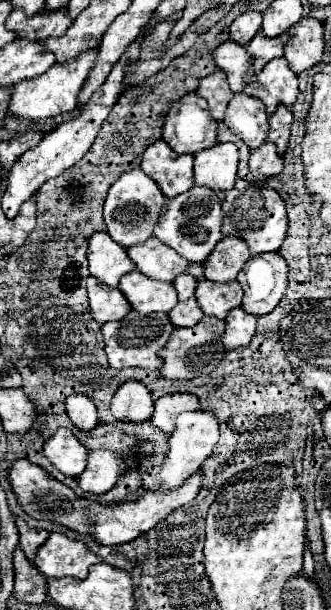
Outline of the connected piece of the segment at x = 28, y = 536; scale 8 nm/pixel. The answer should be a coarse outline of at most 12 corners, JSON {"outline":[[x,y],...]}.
{"outline":[[16,519],[20,547],[34,563],[36,549],[48,539],[48,531],[32,529]]}

